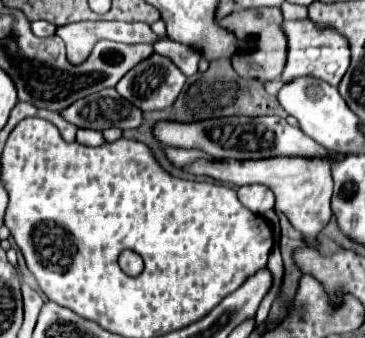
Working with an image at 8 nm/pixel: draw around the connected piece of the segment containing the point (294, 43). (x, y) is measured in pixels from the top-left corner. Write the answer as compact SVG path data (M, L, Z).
M311 19L305 21L283 21L283 29L289 43L287 53L287 65L281 75L281 81L293 81L301 75L311 75L317 79L327 81L329 85L339 85L341 77L345 75L349 67L349 45L347 39L341 37L333 29L319 29L311 23Z

